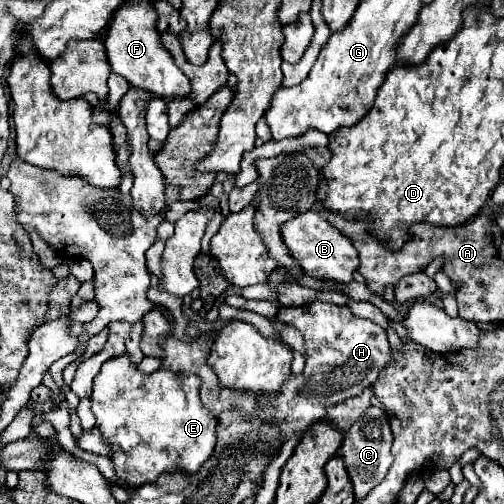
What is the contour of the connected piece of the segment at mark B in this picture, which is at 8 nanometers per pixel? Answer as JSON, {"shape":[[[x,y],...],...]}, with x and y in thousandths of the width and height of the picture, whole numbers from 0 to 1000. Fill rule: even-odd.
{"shape":[[[625,417],[593,425],[589,433],[565,440],[558,448],[558,468],[577,504],[593,516],[605,544],[633,552],[633,556],[661,556],[661,560],[696,560],[700,544],[712,532],[712,508],[700,492],[696,476],[673,464],[653,440],[645,440]]]}

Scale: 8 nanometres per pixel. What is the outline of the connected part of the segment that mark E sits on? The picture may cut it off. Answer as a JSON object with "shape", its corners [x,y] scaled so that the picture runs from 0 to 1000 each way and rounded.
{"shape":[[[248,698],[212,714],[200,738],[185,754],[185,821],[192,829],[192,849],[224,881],[224,921],[240,952],[260,964],[284,964],[288,956],[308,956],[319,937],[391,937],[399,921],[427,893],[427,821],[407,813],[395,790],[399,750],[387,742],[351,746],[335,734],[312,734],[304,742],[284,742],[272,722],[264,722],[260,702]]]}

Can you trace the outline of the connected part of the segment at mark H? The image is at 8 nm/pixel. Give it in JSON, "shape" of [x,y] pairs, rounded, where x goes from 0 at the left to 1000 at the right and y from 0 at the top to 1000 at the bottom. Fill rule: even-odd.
{"shape":[[[617,599],[605,607],[554,611],[550,631],[601,663],[609,694],[601,750],[577,746],[573,758],[565,758],[558,786],[538,794],[546,821],[558,833],[558,865],[562,873],[573,873],[605,857],[621,837],[641,833],[653,806],[708,786],[736,766],[760,726],[772,726],[776,690],[756,647],[736,635],[704,631],[688,607],[673,611],[645,599]]]}

